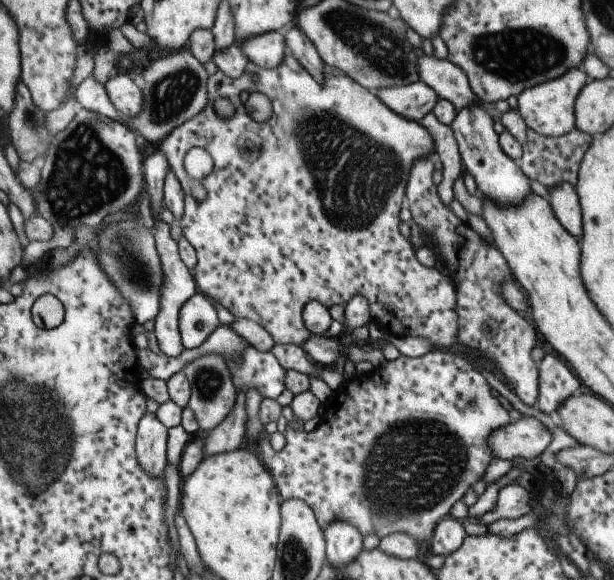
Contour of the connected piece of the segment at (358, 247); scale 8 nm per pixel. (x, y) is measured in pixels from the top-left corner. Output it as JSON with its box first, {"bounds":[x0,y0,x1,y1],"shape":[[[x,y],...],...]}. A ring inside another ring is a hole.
{"bounds":[159,51,457,353],"shape":[[[290,51],[284,54],[282,62],[276,68],[260,68],[260,66],[248,61],[242,76],[230,78],[220,71],[207,75],[206,98],[206,104],[200,109],[200,112],[173,128],[160,141],[159,147],[164,158],[166,158],[170,172],[176,176],[183,192],[184,208],[182,218],[179,219],[179,227],[182,236],[188,240],[188,244],[192,246],[195,252],[196,264],[192,268],[191,275],[197,290],[212,302],[219,303],[233,317],[252,320],[258,326],[262,326],[270,334],[274,344],[292,343],[298,348],[302,348],[304,340],[311,335],[301,319],[301,310],[306,302],[316,301],[328,309],[334,305],[344,306],[352,296],[360,294],[366,298],[368,303],[370,321],[381,328],[385,334],[393,334],[394,337],[401,335],[401,338],[402,336],[418,336],[418,338],[426,340],[426,344],[430,344],[431,350],[445,350],[452,353],[456,346],[457,318],[455,311],[456,292],[454,292],[451,280],[447,275],[440,274],[436,268],[420,264],[414,255],[416,250],[411,246],[408,239],[404,239],[400,235],[398,228],[398,210],[400,210],[400,202],[405,195],[408,172],[416,160],[422,160],[422,158],[428,158],[430,154],[434,154],[434,142],[432,142],[428,130],[420,126],[418,122],[406,120],[406,118],[394,114],[392,110],[386,108],[385,104],[382,104],[374,92],[359,85],[349,76],[326,73],[322,76],[322,84],[318,84],[318,80],[314,80],[314,76],[310,76],[302,68]],[[244,90],[261,92],[267,95],[270,102],[273,102],[272,116],[266,122],[258,123],[250,120],[242,100]],[[221,96],[230,97],[234,107],[233,116],[230,118],[218,118],[213,110],[213,102]],[[254,142],[260,142],[256,154],[250,156],[250,152],[242,152],[242,150],[248,150],[250,146],[256,146]],[[194,147],[203,148],[214,161],[212,172],[202,180],[190,178],[183,168],[184,155],[190,148]],[[196,185],[202,186],[206,190],[206,198],[200,202],[192,198],[192,186]]]}

